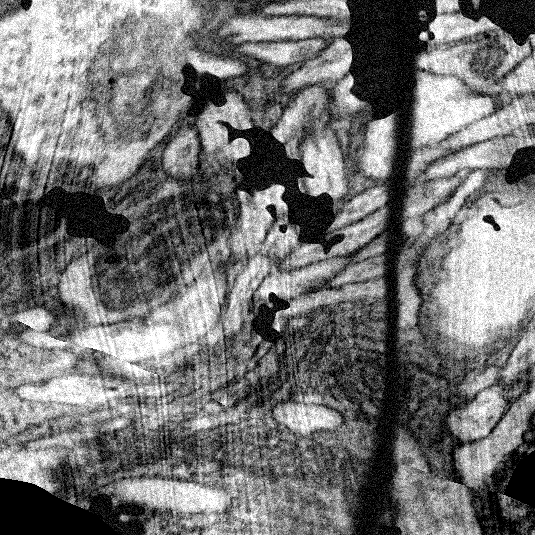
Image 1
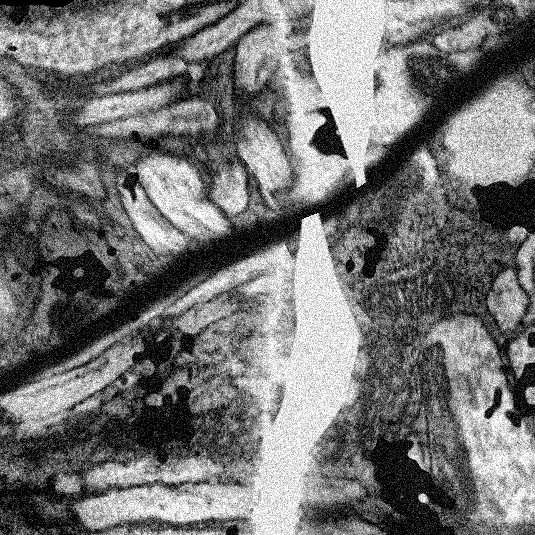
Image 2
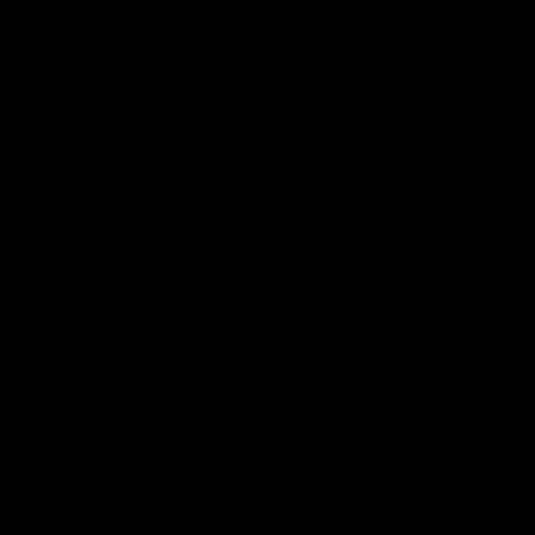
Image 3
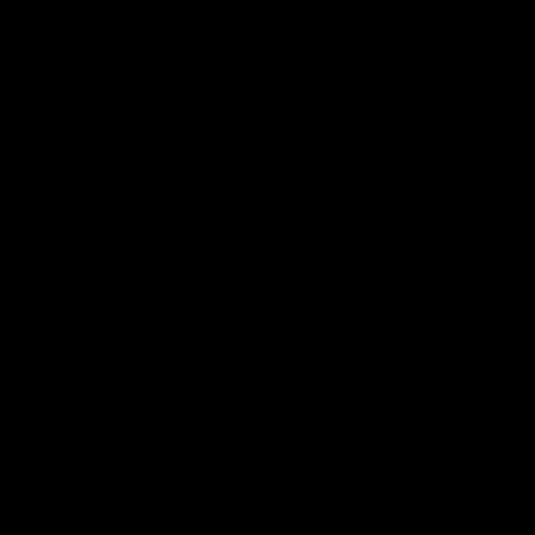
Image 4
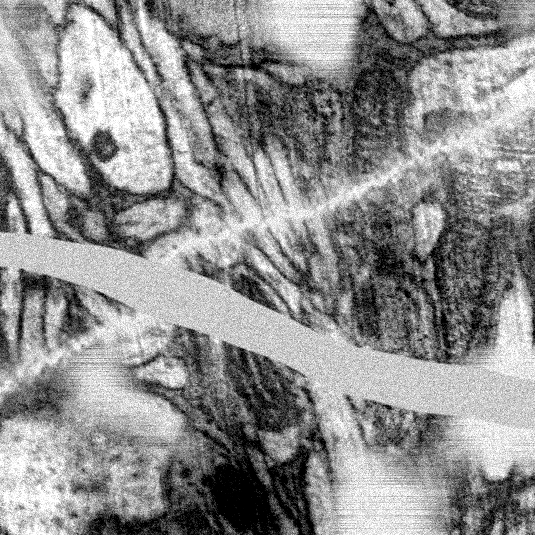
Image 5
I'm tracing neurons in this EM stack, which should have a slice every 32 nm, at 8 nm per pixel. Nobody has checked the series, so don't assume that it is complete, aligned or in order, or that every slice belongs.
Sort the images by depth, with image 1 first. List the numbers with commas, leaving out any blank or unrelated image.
1, 5, 2

